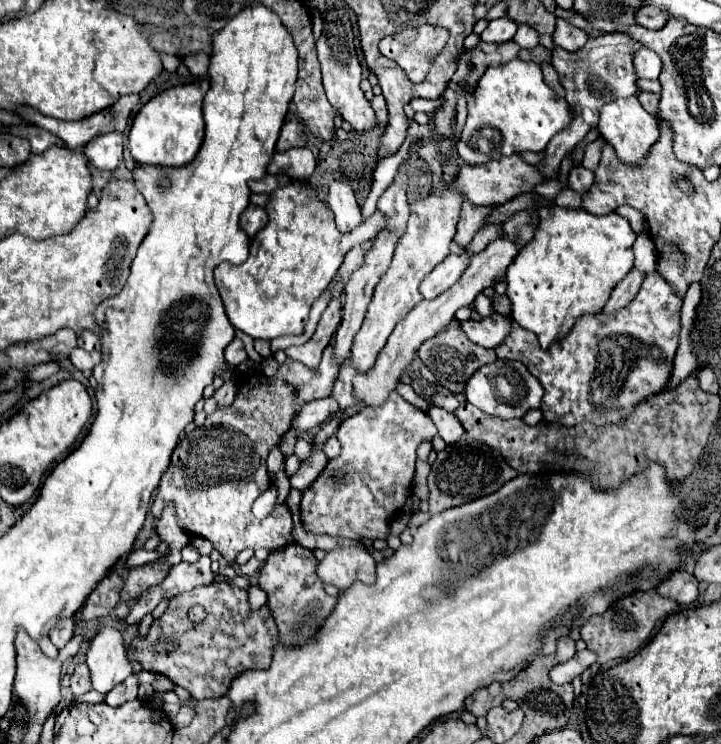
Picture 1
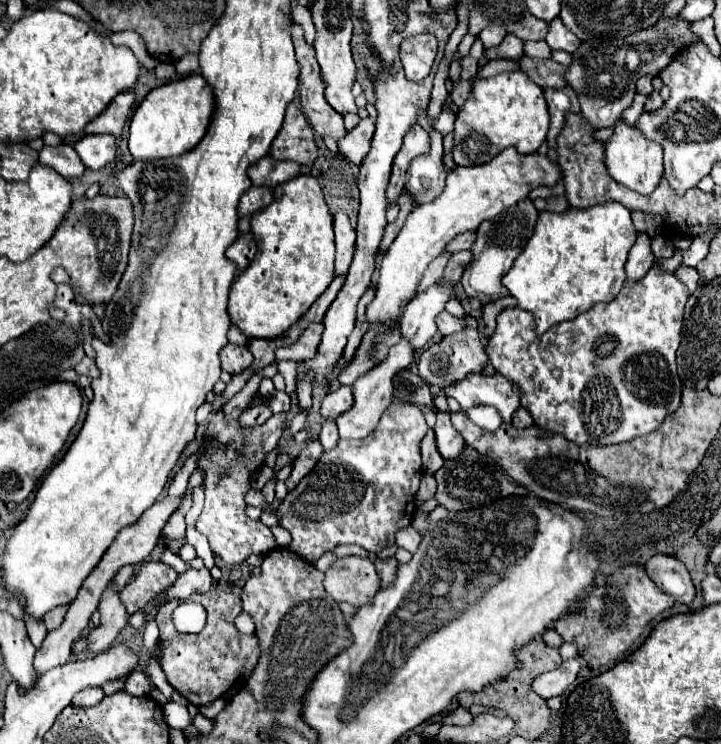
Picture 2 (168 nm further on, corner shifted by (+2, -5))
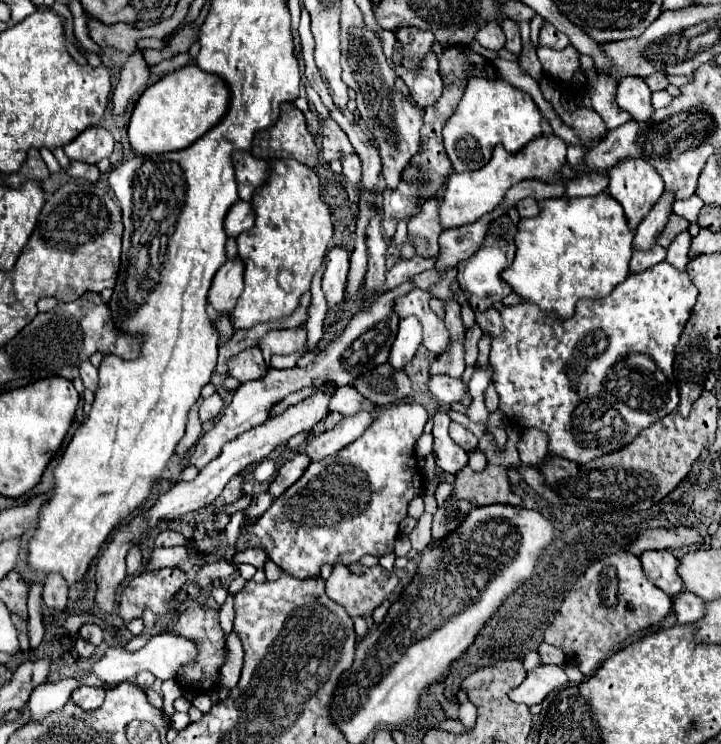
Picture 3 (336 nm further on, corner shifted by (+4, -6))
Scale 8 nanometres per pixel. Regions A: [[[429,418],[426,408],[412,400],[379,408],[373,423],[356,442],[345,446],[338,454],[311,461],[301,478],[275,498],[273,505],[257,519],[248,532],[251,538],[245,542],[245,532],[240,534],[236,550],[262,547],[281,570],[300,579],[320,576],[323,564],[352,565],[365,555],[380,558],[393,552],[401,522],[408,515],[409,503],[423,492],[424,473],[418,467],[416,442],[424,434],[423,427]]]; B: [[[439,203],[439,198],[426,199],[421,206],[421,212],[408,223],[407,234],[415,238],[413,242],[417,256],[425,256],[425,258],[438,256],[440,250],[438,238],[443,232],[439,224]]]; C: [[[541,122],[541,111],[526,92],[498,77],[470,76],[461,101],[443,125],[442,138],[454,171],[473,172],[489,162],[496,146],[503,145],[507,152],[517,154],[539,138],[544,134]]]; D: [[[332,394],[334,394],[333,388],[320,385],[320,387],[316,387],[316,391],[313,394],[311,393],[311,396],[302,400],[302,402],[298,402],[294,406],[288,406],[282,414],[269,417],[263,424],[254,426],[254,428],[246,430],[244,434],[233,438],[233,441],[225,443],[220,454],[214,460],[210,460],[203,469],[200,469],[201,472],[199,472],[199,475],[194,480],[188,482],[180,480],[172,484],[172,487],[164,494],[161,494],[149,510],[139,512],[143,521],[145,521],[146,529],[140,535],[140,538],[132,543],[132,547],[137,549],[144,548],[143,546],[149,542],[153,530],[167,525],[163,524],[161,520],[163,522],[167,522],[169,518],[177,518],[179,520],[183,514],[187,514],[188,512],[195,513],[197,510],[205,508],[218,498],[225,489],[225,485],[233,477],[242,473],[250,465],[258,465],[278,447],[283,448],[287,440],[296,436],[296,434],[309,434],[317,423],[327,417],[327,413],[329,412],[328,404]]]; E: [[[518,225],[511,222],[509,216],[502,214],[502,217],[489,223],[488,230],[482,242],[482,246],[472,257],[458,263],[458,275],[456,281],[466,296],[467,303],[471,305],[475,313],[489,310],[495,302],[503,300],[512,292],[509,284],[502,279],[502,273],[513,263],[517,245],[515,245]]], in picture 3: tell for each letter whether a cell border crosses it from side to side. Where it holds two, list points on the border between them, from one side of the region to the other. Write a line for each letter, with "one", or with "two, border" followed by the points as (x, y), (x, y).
A: one
B: one
C: one
D: one
E: one

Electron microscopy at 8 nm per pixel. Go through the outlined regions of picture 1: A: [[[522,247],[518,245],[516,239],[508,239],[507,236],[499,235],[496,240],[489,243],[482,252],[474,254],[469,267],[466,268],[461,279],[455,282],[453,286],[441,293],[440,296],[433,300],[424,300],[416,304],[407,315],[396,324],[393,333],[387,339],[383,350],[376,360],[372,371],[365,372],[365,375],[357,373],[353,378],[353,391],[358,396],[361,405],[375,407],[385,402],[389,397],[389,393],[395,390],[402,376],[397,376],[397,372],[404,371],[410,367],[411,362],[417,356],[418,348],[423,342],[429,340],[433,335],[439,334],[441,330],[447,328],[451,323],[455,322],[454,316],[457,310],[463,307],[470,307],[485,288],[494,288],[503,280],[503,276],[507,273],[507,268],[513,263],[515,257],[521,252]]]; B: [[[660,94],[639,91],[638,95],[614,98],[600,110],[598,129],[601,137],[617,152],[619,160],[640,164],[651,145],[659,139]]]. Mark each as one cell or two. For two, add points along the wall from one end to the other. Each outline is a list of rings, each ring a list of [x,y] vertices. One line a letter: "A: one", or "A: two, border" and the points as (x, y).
A: one
B: two, border (638, 95), (637, 98), (640, 103), (658, 118)

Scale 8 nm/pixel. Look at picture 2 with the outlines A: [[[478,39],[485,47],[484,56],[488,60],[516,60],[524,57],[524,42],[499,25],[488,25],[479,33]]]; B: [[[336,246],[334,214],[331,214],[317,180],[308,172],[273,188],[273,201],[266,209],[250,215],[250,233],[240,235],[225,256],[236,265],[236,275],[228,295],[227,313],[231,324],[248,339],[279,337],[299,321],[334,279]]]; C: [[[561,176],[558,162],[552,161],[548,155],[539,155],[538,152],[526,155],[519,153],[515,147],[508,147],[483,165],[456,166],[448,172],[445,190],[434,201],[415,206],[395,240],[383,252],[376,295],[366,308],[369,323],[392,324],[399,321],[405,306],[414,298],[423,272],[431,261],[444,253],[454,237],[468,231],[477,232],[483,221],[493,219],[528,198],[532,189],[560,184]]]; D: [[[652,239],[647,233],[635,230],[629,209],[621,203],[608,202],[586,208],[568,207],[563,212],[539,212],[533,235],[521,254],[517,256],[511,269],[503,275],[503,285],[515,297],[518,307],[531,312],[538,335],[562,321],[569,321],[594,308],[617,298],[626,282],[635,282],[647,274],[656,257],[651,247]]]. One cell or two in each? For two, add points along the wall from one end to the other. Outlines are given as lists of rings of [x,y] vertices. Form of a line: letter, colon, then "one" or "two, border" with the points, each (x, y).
A: two, border (508, 33), (496, 46), (485, 49)
B: two, border (250, 233), (256, 245), (256, 252), (247, 266), (236, 277), (236, 280)
C: one
D: two, border (638, 233), (624, 264), (626, 281)

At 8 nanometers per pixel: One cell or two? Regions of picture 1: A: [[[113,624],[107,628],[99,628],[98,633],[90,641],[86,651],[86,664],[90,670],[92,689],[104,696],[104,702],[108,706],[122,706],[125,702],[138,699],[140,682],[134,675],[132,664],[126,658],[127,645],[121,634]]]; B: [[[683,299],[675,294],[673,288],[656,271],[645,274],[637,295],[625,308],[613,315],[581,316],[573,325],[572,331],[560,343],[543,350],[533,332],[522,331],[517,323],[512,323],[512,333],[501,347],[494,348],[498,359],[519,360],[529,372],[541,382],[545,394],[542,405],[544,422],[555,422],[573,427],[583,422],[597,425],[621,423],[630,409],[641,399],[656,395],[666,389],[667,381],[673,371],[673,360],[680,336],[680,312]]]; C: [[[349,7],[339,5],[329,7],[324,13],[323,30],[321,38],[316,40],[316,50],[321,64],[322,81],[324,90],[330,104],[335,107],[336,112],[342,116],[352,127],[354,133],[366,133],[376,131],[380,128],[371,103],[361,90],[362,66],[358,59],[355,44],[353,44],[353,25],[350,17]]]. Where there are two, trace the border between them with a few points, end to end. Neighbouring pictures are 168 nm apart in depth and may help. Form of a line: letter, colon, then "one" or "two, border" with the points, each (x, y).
A: two, border (133, 675), (130, 675), (114, 686), (105, 697)
B: one
C: one

